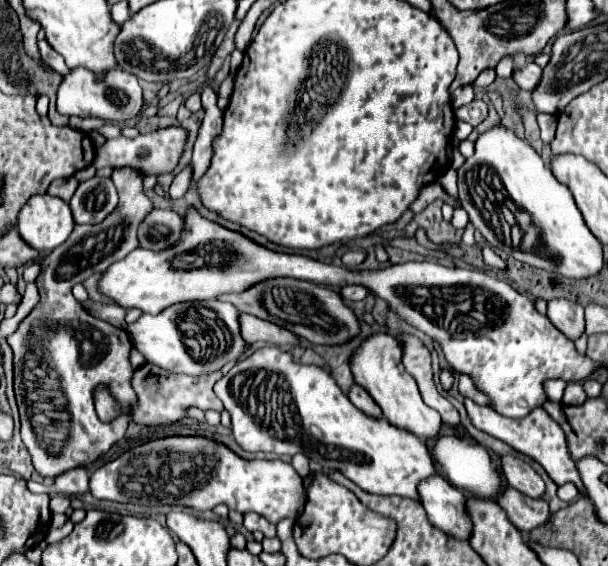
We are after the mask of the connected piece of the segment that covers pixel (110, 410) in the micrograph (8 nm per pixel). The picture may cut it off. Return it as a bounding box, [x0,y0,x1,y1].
[94,386,120,422]

